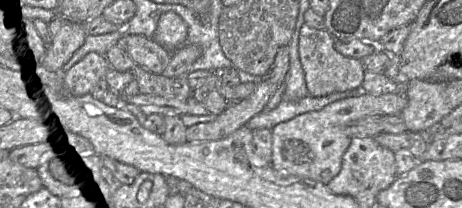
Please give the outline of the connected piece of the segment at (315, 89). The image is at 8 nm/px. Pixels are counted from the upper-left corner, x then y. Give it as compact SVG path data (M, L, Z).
M303 24L299 33L299 58L310 96L323 97L337 92L360 88L365 67L361 60L345 57L334 48L332 35L327 30L317 30Z

